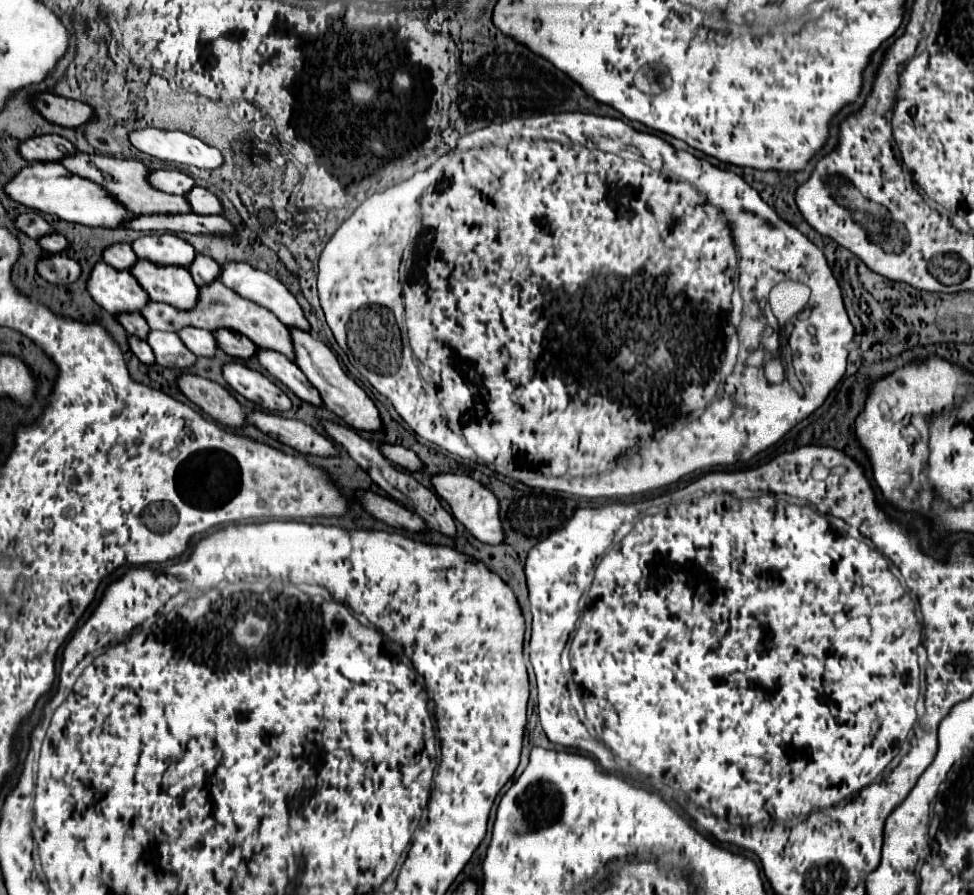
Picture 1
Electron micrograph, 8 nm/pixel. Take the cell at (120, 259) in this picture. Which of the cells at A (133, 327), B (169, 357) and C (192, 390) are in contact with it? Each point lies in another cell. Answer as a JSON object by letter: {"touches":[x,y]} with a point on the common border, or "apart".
{"A":"apart","B":"apart","C":"apart"}

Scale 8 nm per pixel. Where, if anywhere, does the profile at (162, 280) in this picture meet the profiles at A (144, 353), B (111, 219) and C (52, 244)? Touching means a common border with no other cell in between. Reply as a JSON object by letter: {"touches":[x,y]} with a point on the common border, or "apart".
{"A":"apart","B":"apart","C":"apart"}

